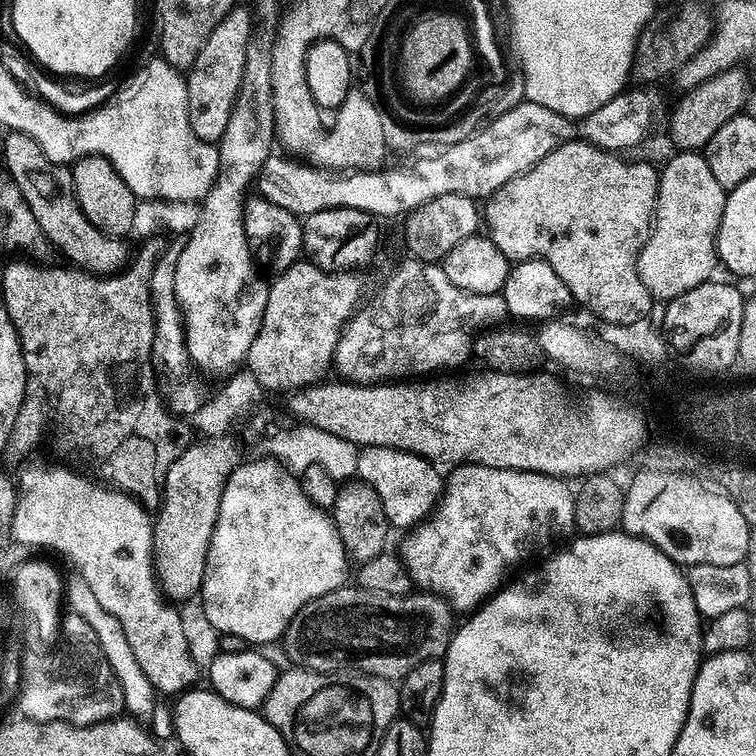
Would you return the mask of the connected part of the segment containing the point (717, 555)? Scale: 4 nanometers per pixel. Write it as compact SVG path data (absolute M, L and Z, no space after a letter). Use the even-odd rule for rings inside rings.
M640 470L636 474L626 484L620 519L623 531L629 536L648 540L681 566L734 566L745 563L750 525L730 497L713 494L698 486L696 478L680 473L658 474Z

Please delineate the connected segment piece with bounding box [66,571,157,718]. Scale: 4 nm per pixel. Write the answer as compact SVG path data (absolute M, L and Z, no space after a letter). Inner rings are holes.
M73 571L71 575L72 577L68 576L66 580L67 607L78 618L82 618L86 626L90 626L90 630L94 630L94 638L98 640L98 646L108 663L112 677L122 692L125 709L136 718L150 715L157 697L154 695L150 678L142 674L142 666L138 666L138 662L134 659L134 653L130 650L130 642L126 642L126 634L122 634L122 626L118 626L118 618L114 618L112 614L106 614L106 609L99 604L98 597L90 590L90 585L86 583L86 578L82 578L80 572Z

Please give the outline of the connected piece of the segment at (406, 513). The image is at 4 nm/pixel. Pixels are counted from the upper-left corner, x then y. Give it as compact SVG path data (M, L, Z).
M368 446L359 453L356 476L363 483L369 484L374 490L374 494L378 494L378 498L382 502L382 510L386 510L386 518L393 529L410 528L408 530L412 530L423 525L433 515L437 505L441 503L446 480L443 475L440 477L439 471L441 472L441 469L433 461L425 460L423 456L415 456L412 452L403 452L397 448Z

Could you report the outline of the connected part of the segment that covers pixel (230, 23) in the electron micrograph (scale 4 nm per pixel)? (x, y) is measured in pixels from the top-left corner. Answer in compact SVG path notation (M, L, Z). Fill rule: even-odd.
M243 6L231 8L226 18L214 26L210 38L206 38L206 46L198 50L198 58L194 58L191 68L187 69L188 117L198 138L209 142L219 141L230 122L236 98L240 95L240 83L246 66L246 48L252 39L253 27L253 14L251 16Z

